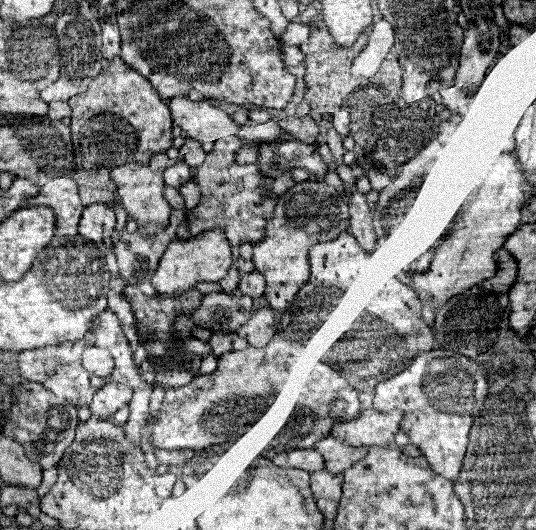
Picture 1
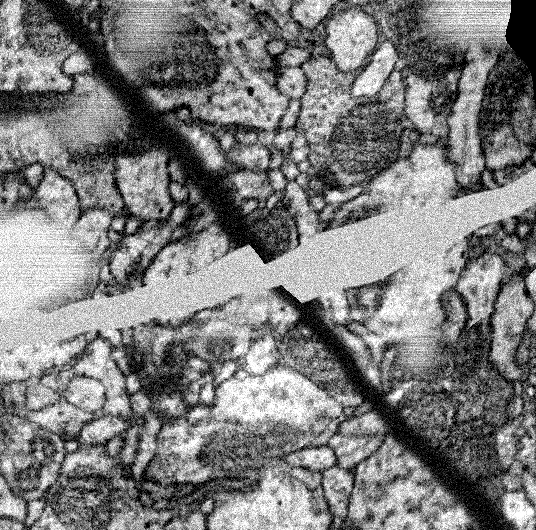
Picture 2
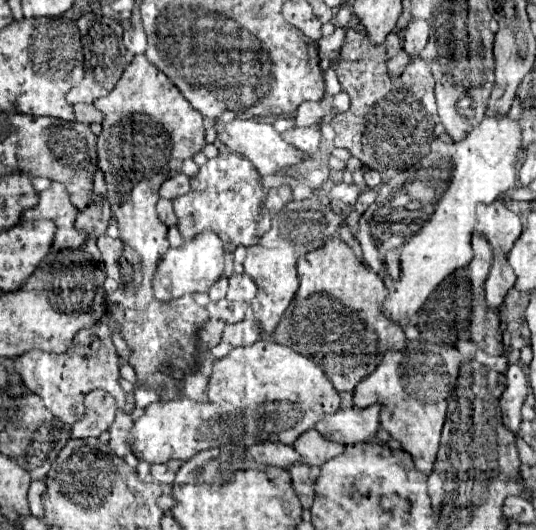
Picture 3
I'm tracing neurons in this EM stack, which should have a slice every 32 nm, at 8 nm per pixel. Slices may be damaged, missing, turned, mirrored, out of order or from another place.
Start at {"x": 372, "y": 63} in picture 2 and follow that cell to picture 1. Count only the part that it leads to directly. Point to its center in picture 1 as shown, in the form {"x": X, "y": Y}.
{"x": 382, "y": 38}

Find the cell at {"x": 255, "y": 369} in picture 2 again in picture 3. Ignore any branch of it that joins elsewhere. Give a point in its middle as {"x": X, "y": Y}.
{"x": 242, "y": 335}

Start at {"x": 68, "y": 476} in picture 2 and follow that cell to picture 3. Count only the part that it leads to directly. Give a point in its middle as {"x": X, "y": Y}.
{"x": 98, "y": 502}

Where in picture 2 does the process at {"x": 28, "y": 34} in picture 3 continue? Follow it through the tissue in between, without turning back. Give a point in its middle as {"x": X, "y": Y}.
{"x": 34, "y": 36}

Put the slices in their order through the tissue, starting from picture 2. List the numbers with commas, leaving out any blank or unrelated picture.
2, 1, 3

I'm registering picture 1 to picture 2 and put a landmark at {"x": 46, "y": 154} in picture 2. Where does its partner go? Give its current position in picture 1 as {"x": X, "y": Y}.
{"x": 16, "y": 166}

